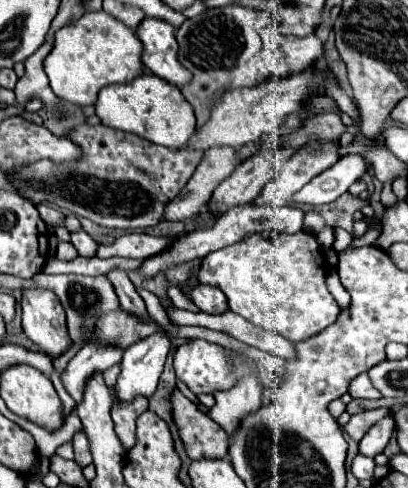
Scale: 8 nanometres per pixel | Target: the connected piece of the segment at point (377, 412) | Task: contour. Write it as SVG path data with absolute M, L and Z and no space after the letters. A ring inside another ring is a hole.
M384 407L372 409L372 411L362 411L362 413L352 415L350 421L344 425L344 429L350 433L350 437L352 437L354 441L360 441L360 439L364 437L364 433L366 433L372 425L376 425L380 419L384 419L384 417L388 417L388 415L390 415L390 409L384 409Z

